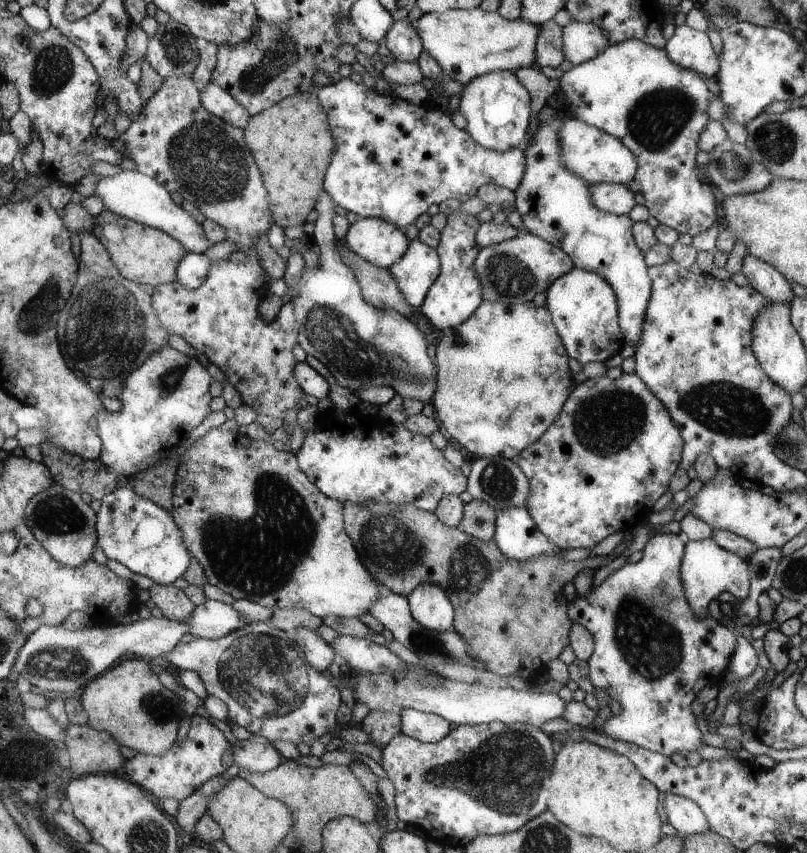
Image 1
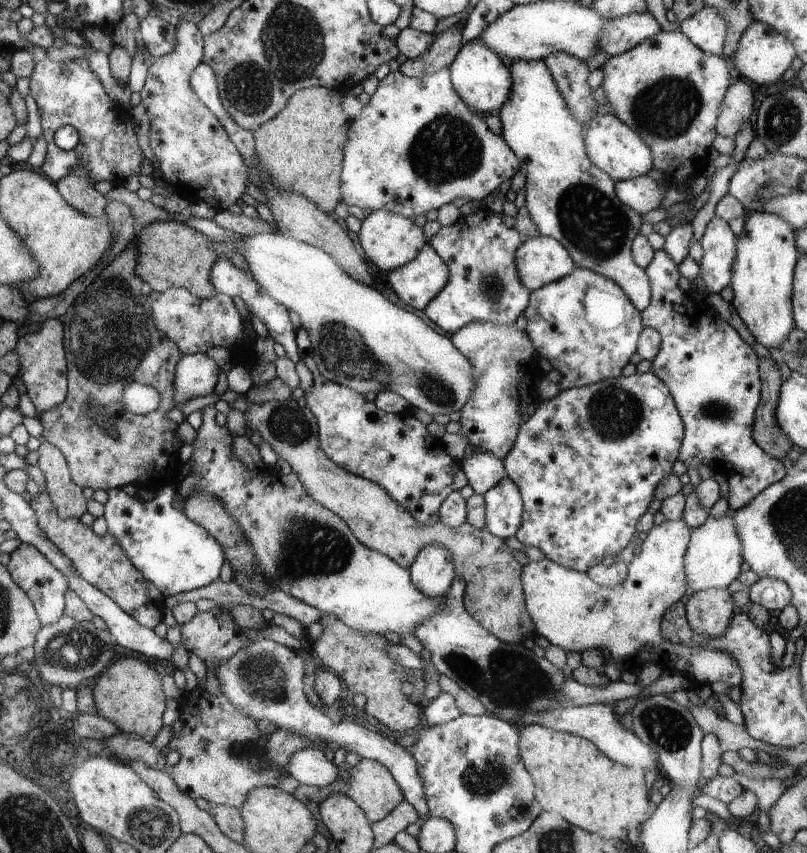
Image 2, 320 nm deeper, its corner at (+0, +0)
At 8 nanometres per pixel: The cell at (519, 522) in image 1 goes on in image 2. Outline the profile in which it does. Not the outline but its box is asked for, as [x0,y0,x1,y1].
[483,477,523,541]

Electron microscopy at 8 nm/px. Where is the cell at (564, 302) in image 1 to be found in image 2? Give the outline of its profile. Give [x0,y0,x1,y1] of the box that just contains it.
[523,267,645,390]

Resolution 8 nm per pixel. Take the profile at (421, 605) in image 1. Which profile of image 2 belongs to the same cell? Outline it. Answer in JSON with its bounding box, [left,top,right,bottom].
[408,543,456,598]

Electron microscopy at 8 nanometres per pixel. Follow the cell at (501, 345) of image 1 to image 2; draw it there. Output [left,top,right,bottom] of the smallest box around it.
[453,321,538,460]

